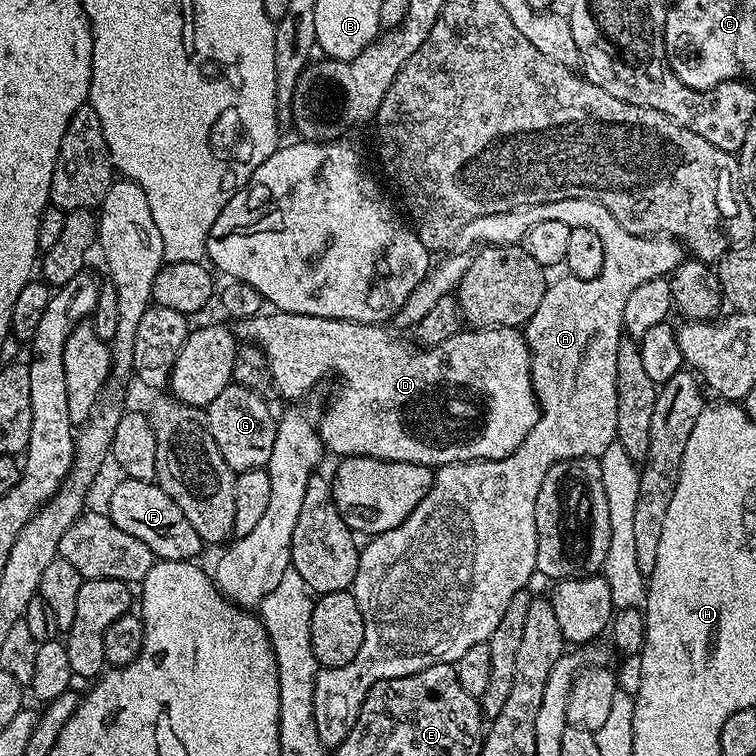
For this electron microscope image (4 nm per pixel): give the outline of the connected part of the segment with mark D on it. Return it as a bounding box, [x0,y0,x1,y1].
[238,310,540,466]

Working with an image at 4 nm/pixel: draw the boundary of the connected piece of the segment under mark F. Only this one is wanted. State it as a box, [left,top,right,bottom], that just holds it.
[106,478,202,561]

